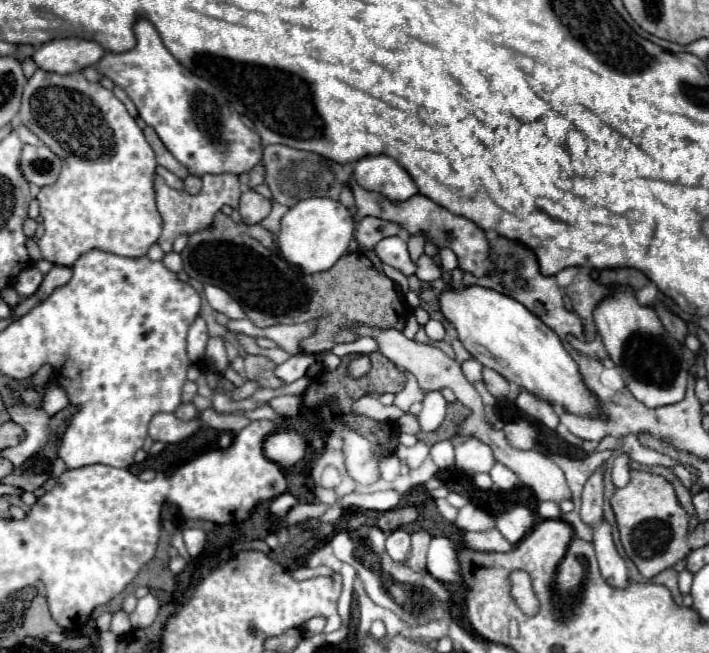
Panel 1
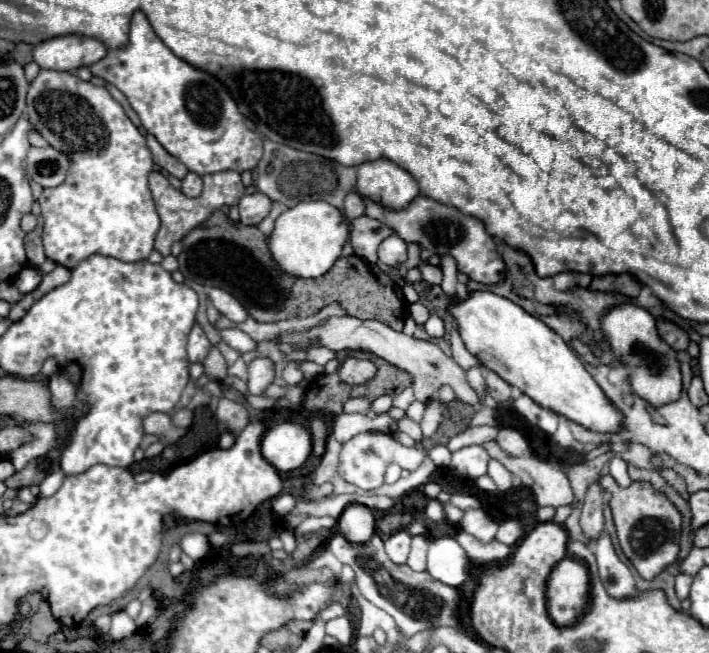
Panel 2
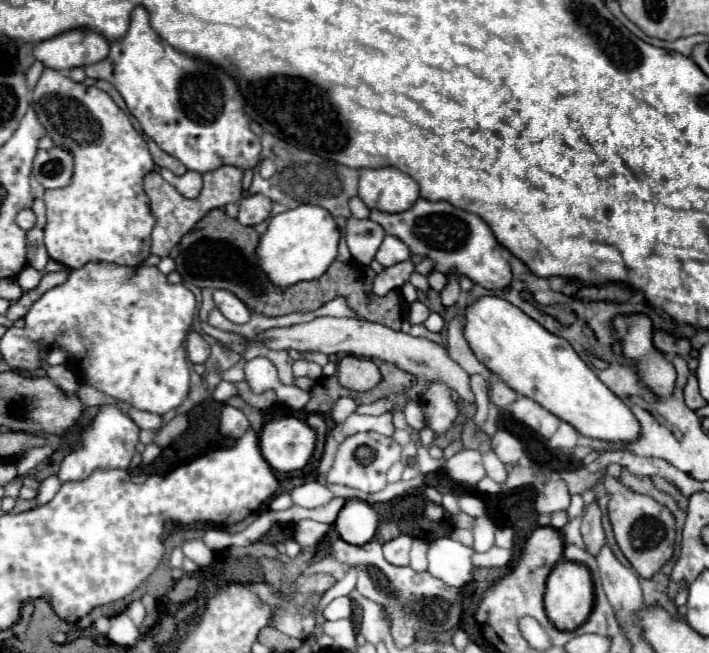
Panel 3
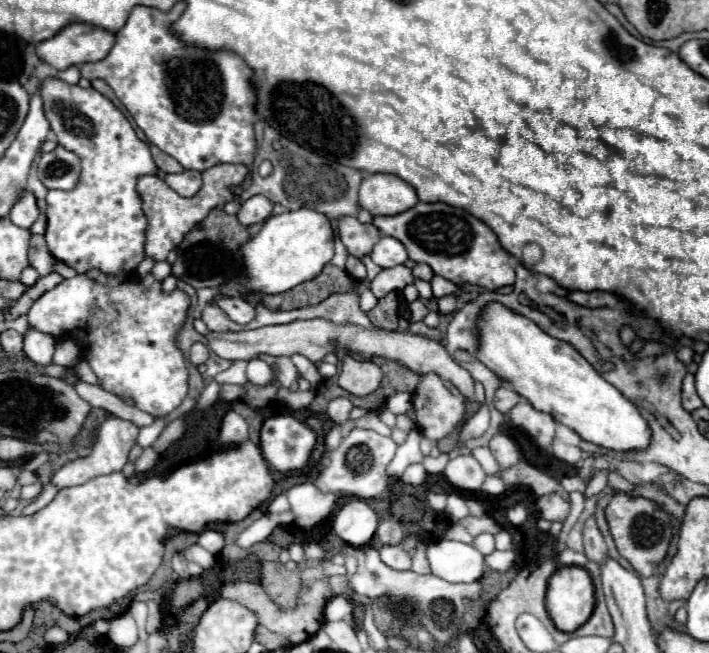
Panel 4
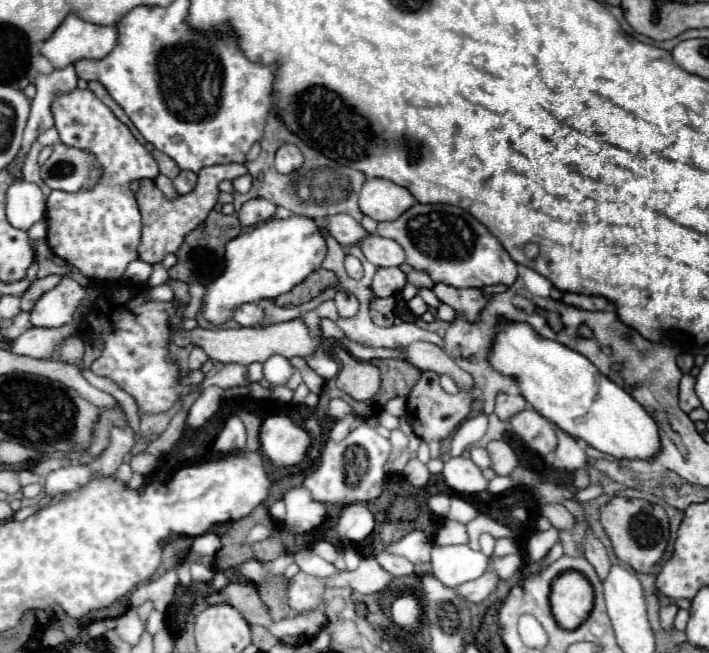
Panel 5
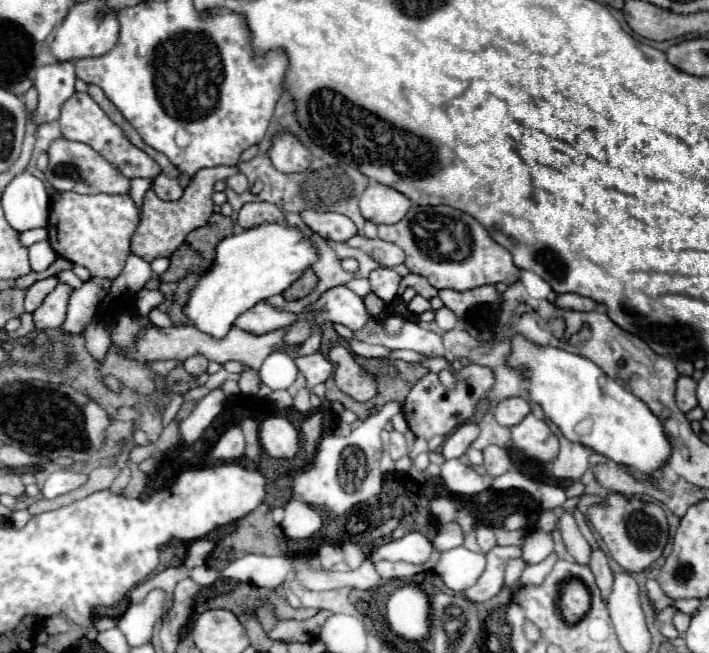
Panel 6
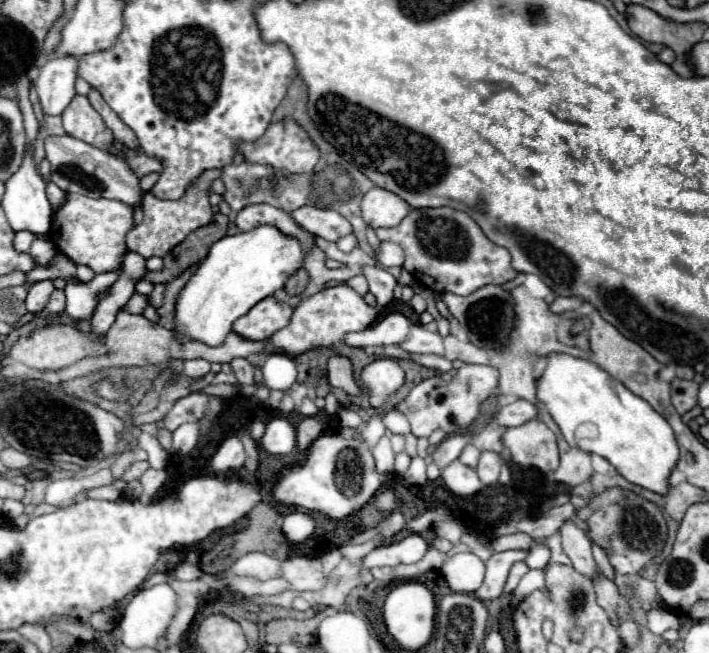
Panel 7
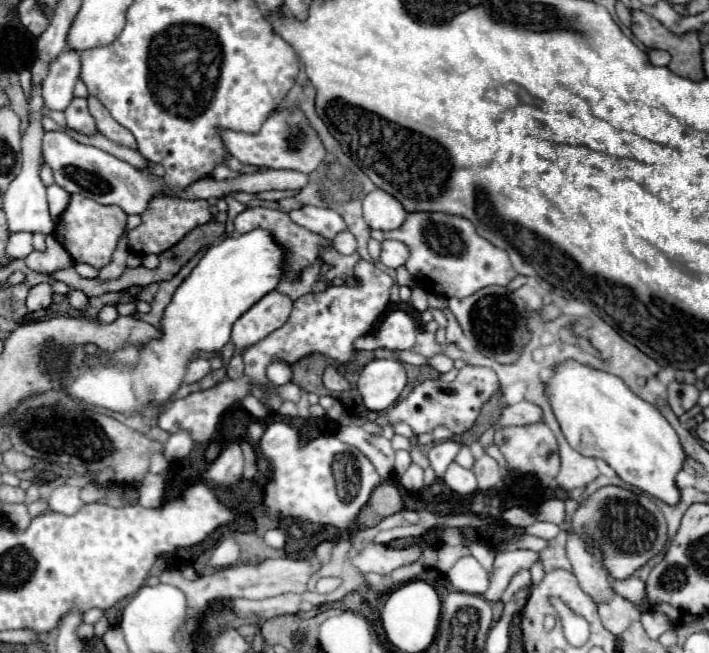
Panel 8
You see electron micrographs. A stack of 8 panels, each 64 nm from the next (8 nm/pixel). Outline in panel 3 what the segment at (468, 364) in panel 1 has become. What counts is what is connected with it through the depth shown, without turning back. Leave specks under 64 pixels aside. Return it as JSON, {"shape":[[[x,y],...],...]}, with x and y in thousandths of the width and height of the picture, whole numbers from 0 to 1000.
{"shape":[[[666,573],[663,576],[663,591],[666,591],[666,600],[671,603],[671,622],[674,622],[674,631],[669,637],[669,646],[680,649],[685,643],[685,634],[688,634],[688,585],[677,576],[677,573]]]}

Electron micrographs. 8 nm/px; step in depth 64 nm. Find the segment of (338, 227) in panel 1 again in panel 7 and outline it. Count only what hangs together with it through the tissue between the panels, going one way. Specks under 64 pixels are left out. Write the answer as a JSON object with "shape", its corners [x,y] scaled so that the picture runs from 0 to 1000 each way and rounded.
{"shape":[[[378,343],[310,364],[251,453],[248,511],[257,521],[282,521],[299,530],[313,527],[327,496],[367,459],[401,441],[403,429],[423,413],[429,395],[432,389],[415,361]]]}

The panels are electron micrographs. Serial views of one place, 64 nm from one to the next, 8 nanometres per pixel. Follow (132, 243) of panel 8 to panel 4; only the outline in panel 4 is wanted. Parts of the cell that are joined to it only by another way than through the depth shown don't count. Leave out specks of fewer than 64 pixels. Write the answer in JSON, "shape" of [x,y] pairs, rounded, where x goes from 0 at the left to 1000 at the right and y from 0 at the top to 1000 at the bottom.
{"shape":[[[305,251],[293,260],[285,263],[288,282],[282,288],[282,294],[271,303],[260,303],[254,297],[248,297],[228,273],[223,270],[200,270],[195,276],[195,294],[203,312],[203,325],[209,331],[209,355],[206,355],[206,392],[217,395],[217,398],[234,398],[234,389],[240,383],[245,383],[257,364],[279,343],[291,334],[291,328],[305,319],[305,315],[316,315],[319,309],[330,306],[330,294],[327,285],[339,285],[339,279],[347,273],[353,260],[344,251]]]}

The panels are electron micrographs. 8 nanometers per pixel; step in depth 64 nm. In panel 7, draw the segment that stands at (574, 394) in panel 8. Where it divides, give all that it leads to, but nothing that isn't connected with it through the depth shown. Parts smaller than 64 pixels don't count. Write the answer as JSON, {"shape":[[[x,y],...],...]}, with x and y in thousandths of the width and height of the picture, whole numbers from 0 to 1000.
{"shape":[[[773,542],[767,551],[770,564],[756,582],[756,609],[770,622],[798,677],[821,686],[824,692],[855,701],[891,741],[925,757],[942,757],[942,729],[956,704],[956,680],[945,649],[911,613],[891,603],[877,585],[858,576],[858,570],[843,564],[838,554],[804,542]]]}

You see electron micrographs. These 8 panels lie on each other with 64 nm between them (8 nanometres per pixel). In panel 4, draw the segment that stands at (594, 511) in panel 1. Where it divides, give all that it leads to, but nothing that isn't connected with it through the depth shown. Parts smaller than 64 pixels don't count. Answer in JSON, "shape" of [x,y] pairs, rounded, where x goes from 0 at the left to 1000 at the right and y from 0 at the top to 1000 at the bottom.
{"shape":[[[832,790],[827,799],[824,799],[824,848],[838,858],[841,864],[846,864],[846,858],[852,858],[852,851],[858,851],[855,845],[855,833],[852,833],[852,821],[849,815],[843,812],[841,806],[841,793]]]}

